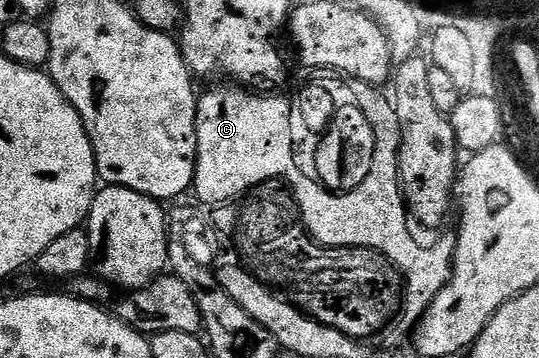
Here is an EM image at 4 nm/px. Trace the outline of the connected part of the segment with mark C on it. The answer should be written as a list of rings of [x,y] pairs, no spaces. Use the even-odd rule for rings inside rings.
[[[228,84],[232,86],[212,86],[208,91],[201,93],[196,100],[196,181],[194,183],[194,194],[197,199],[199,198],[223,198],[228,197],[230,194],[235,194],[237,190],[243,190],[244,186],[248,186],[249,183],[256,182],[267,175],[282,174],[288,175],[288,179],[291,179],[292,184],[296,188],[296,193],[300,197],[300,202],[303,203],[304,214],[307,214],[308,225],[312,227],[312,231],[315,231],[316,235],[319,235],[320,239],[324,239],[324,242],[332,242],[334,245],[339,243],[363,243],[365,245],[379,246],[380,249],[387,251],[387,254],[392,255],[392,258],[396,259],[396,262],[403,266],[405,272],[408,275],[409,282],[409,296],[408,296],[408,319],[415,322],[420,321],[420,317],[423,316],[425,310],[431,302],[436,299],[438,292],[442,292],[442,288],[448,283],[448,277],[452,274],[452,255],[456,252],[455,241],[451,237],[444,238],[441,242],[436,242],[433,246],[419,246],[416,243],[416,238],[412,235],[413,227],[410,225],[410,219],[408,217],[408,207],[404,205],[404,191],[400,188],[400,121],[398,116],[394,112],[388,114],[384,110],[377,110],[372,108],[368,110],[368,115],[374,128],[376,128],[376,160],[374,164],[370,164],[368,173],[358,184],[354,184],[354,190],[347,190],[342,196],[329,196],[325,195],[323,190],[318,190],[316,186],[312,186],[311,182],[305,181],[304,178],[297,174],[297,171],[293,167],[292,156],[289,153],[289,127],[288,127],[288,110],[284,102],[276,101],[271,93],[268,92],[253,92],[251,89],[245,88],[239,84]],[[384,174],[382,182],[376,182],[378,176]]]

